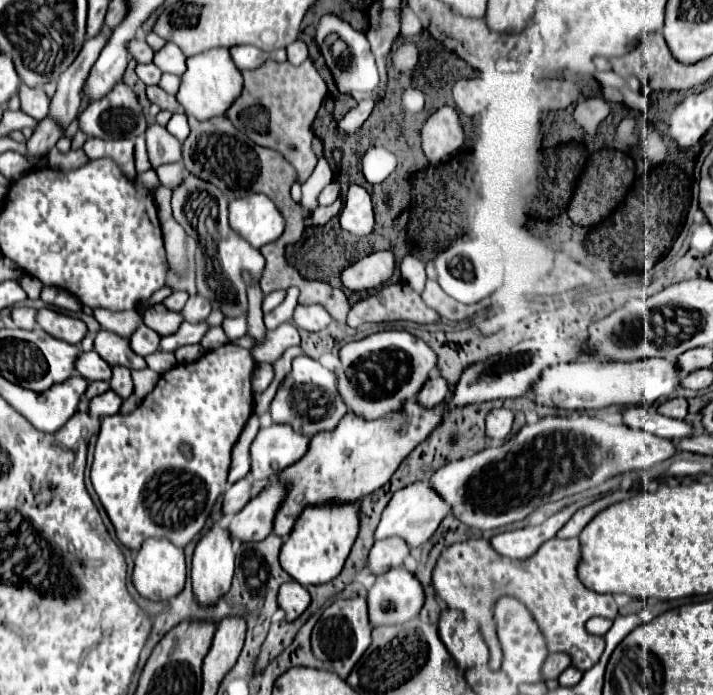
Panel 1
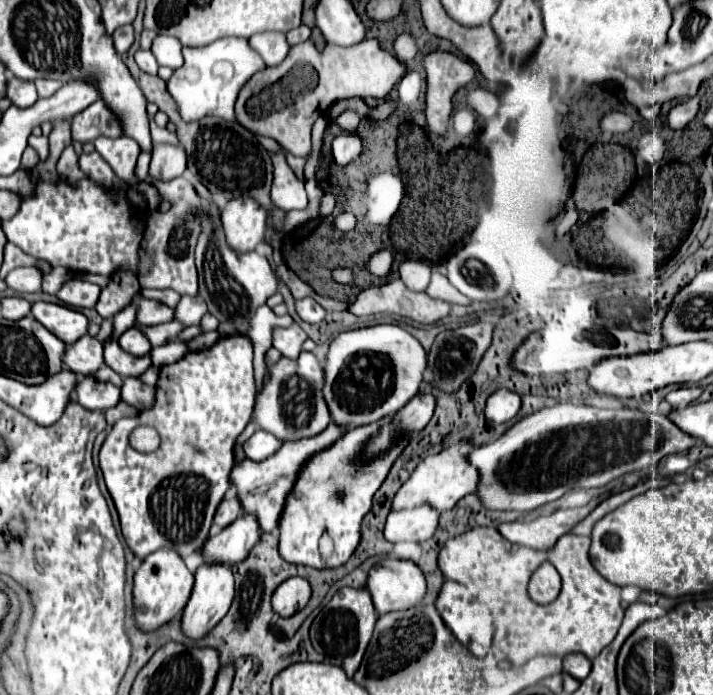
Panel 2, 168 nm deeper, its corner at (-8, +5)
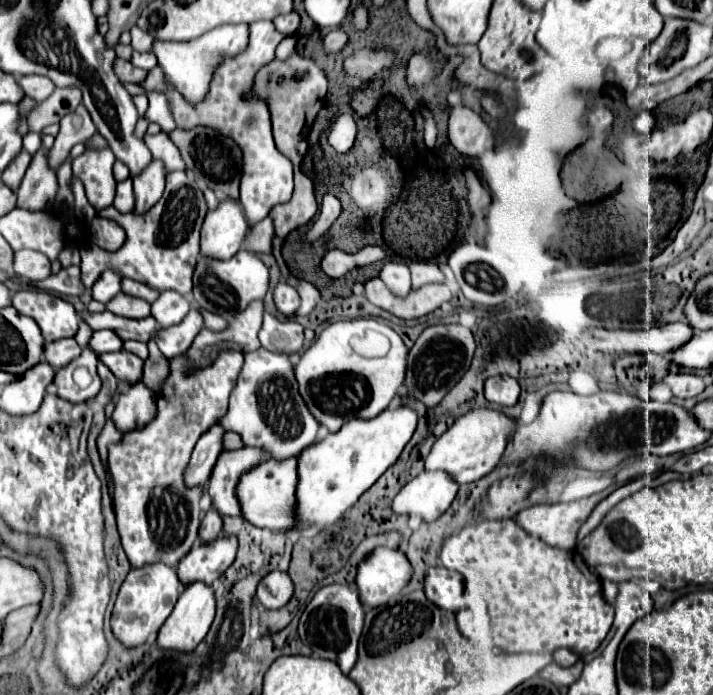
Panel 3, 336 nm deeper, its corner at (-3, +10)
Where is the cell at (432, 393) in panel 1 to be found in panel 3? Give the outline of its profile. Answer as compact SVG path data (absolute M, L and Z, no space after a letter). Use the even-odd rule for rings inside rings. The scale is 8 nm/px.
M400 402L392 404L372 420L348 420L338 432L326 434L300 454L298 460L298 520L300 528L324 528L336 524L346 510L398 460L402 448L416 430L418 414Z

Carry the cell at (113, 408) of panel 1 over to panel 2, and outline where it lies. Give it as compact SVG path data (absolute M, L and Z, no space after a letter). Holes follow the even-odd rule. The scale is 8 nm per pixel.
M83 377L77 385L75 385L75 393L77 393L77 403L83 405L85 409L109 409L109 407L115 407L117 401L121 399L119 393L107 393L107 390L115 390L115 385L107 382L105 384L106 389L104 392L99 393L95 391L95 383L97 381L91 381L93 377Z

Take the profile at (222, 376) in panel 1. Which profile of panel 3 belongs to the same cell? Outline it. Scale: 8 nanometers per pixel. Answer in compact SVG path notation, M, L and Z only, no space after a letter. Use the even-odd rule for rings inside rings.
M224 350L216 362L204 368L192 368L188 356L170 360L170 374L158 394L156 416L144 428L122 434L122 440L108 446L108 474L114 482L114 512L124 552L134 568L148 562L166 562L176 566L198 540L200 500L206 486L186 486L184 470L190 462L196 440L228 412L228 400L244 354Z

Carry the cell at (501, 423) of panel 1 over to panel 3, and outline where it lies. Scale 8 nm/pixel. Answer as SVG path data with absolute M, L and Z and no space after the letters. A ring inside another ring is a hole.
M494 376L494 378L486 380L484 394L486 394L486 400L492 404L514 406L518 402L518 396L520 396L520 386L518 386L516 378Z

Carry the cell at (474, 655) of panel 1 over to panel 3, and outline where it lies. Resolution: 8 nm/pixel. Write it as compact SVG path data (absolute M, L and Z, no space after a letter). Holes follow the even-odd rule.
M442 566L430 568L424 578L424 592L432 604L446 612L458 614L460 610L466 608L462 576L448 568Z

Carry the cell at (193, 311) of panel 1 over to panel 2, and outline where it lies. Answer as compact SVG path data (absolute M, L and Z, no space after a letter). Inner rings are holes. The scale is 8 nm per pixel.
M183 295L173 311L175 311L175 319L181 321L185 327L189 327L189 325L199 325L201 317L207 313L207 305L205 301L201 301L199 295L195 297Z

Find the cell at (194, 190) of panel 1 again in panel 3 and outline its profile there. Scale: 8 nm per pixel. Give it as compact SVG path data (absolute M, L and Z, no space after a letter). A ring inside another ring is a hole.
M240 250L230 260L200 256L196 264L196 272L194 272L192 296L198 308L204 308L206 312L216 312L218 316L224 316L224 320L230 320L236 314L244 312L252 300L264 298L268 292L268 282L270 282L268 268L254 252Z

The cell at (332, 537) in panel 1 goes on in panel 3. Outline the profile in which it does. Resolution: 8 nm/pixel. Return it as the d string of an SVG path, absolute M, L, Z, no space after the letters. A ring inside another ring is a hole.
M292 456L288 460L268 460L240 478L236 494L242 504L244 518L250 524L254 524L258 528L268 528L268 530L280 532L280 534L288 534L294 528L298 528L298 520L296 520L296 480L298 480L296 464L298 464L298 456Z

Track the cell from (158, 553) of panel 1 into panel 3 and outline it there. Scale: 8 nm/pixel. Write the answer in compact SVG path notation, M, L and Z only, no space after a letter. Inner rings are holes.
M154 562L142 568L132 568L114 604L114 612L110 620L114 636L128 648L144 644L150 638L150 634L156 632L166 622L166 618L170 616L170 612L174 610L178 602L180 590L182 590L182 582L176 574L176 568L164 562Z

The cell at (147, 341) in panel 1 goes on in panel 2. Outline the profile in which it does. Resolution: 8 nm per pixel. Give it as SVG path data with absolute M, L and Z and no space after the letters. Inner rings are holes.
M135 327L127 329L127 331L117 339L117 343L121 345L123 351L127 351L127 353L131 353L131 355L137 355L137 357L147 355L147 353L151 351L149 341L145 341L145 335L139 333Z

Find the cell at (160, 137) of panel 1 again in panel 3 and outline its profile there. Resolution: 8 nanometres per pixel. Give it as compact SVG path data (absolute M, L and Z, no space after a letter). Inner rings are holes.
M152 160L148 168L144 168L138 176L134 176L134 194L136 194L136 208L134 214L148 212L162 196L166 186L166 166L162 160Z

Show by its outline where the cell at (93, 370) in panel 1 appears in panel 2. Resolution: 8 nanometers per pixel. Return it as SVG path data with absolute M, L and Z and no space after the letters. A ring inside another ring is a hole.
M85 335L77 343L69 345L63 355L63 367L81 377L95 373L101 367L101 363L103 363L103 345L91 335Z

